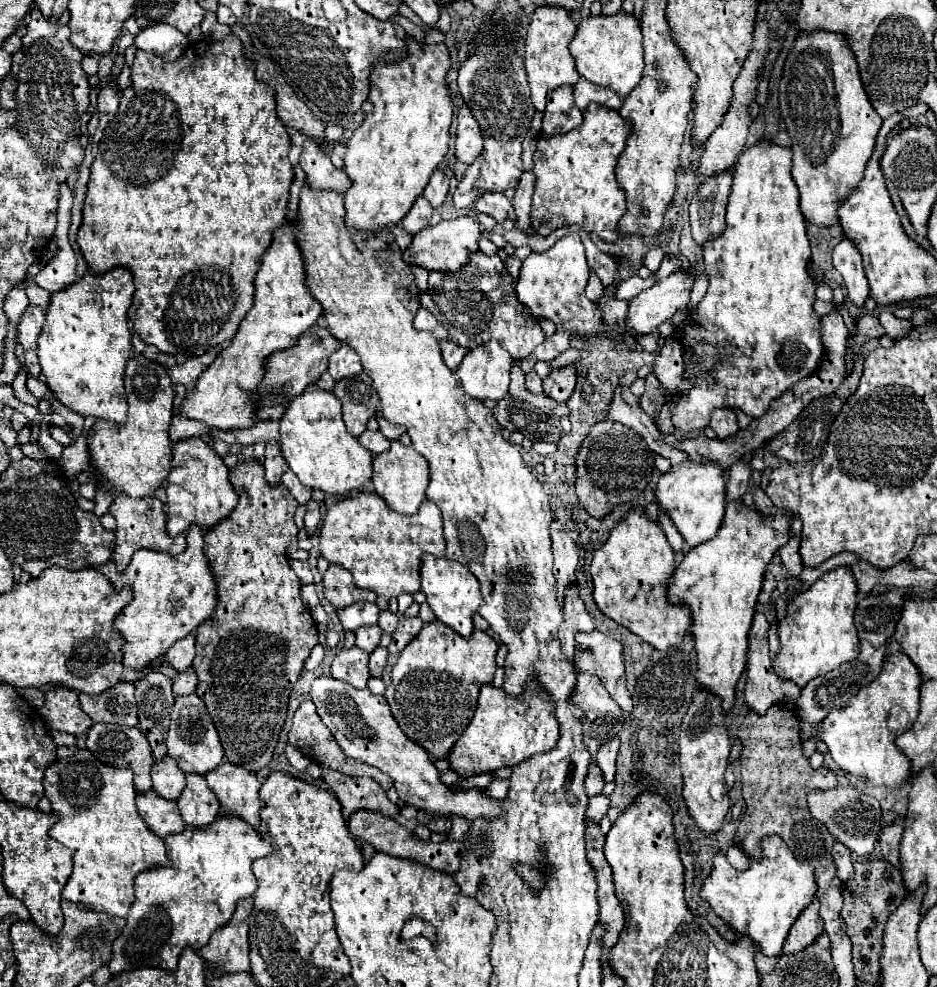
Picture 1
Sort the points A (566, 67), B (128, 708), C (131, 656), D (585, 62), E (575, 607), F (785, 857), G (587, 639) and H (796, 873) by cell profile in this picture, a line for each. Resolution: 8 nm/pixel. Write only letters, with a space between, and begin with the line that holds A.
A
B
C
D
E
F H
G

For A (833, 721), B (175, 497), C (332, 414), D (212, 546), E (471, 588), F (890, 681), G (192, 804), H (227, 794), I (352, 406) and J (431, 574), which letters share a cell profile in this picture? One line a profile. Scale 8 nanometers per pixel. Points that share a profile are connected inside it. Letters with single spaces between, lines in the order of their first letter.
A F
B
C
D
E J
G
H
I

